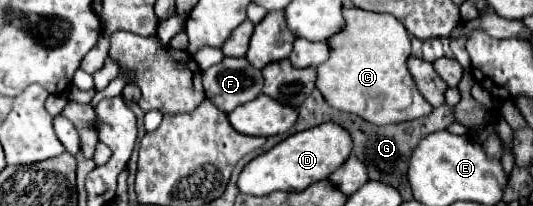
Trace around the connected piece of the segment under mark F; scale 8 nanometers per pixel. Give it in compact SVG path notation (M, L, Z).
M223 58L203 72L203 88L207 100L229 114L261 94L263 76L245 58Z

